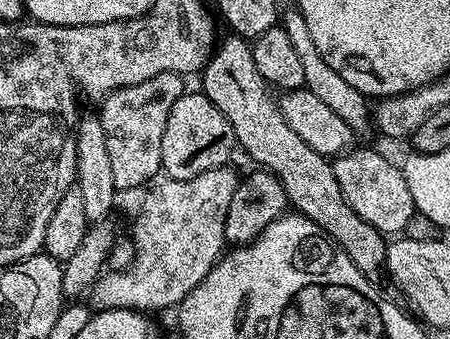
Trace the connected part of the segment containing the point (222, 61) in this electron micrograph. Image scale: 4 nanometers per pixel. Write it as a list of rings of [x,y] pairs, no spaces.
[[[236,36],[222,37],[214,49],[209,63],[200,75],[200,89],[227,116],[233,129],[236,145],[241,146],[258,162],[258,167],[274,174],[286,190],[288,205],[296,213],[307,216],[333,239],[347,256],[351,256],[351,264],[359,268],[370,280],[376,279],[377,273],[385,270],[386,235],[380,234],[367,220],[363,220],[347,204],[343,196],[343,188],[339,188],[339,180],[335,180],[333,163],[326,155],[315,152],[295,132],[291,132],[291,124],[281,114],[276,97],[272,98],[270,87],[259,76],[259,68],[255,68],[255,56],[252,45],[246,39]]]

